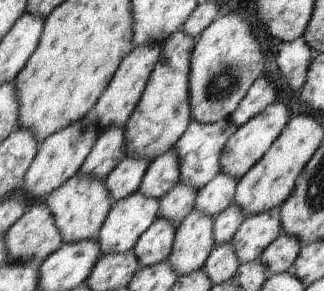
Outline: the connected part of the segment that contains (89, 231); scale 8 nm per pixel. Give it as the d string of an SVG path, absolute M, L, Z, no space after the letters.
M77 174L65 185L50 193L44 199L44 203L53 216L63 244L70 244L97 239L100 229L115 202L112 201L112 197L106 189L105 179L94 179L94 177L90 178L87 175L80 176Z

